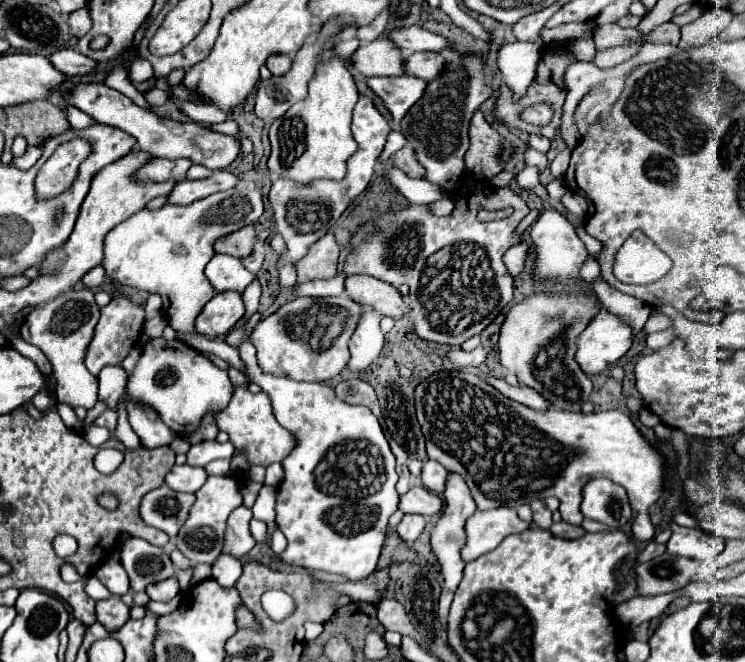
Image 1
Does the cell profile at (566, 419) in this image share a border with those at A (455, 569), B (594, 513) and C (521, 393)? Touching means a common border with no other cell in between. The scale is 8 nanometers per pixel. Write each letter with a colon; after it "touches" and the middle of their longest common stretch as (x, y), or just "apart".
A: touches (466, 485)
B: touches (612, 481)
C: touches (514, 399)

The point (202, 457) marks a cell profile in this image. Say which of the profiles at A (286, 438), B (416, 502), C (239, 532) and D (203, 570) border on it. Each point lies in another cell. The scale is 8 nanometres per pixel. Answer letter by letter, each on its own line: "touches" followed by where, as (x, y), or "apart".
A: touches (233, 446)
B: apart
C: apart
D: apart

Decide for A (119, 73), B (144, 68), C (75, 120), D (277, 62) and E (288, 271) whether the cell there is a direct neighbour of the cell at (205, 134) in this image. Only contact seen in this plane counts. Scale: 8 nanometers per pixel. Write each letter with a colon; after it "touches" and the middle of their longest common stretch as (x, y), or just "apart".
A: touches (128, 97)
B: apart
C: touches (84, 112)
D: apart
E: apart

